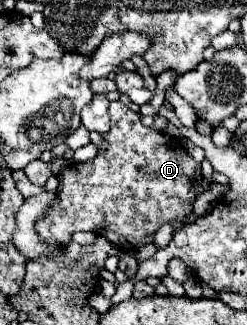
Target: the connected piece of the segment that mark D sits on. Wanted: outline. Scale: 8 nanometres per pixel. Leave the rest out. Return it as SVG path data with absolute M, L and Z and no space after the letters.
M122 101L110 103L110 119L111 128L102 135L108 147L86 163L70 163L58 175L60 187L56 207L46 217L42 217L36 227L48 245L66 245L72 239L72 233L94 231L96 235L112 241L118 249L138 249L154 241L154 233L160 225L190 215L192 203L198 197L198 189L194 189L194 173L200 173L200 163L190 157L178 139L152 127L144 127L140 121L142 115L128 109Z

